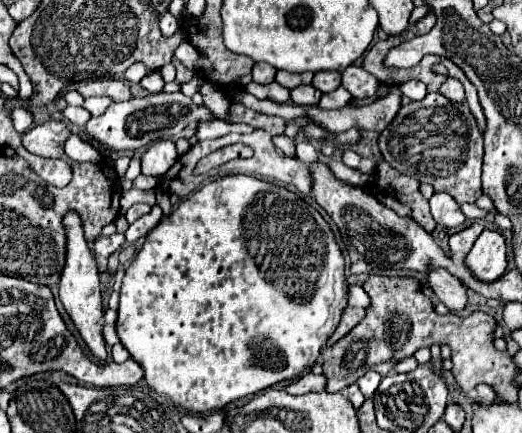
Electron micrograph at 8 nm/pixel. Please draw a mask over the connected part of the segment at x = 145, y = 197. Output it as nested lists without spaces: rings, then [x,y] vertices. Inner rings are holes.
[[[130,189],[122,195],[120,199],[120,215],[124,215],[134,203],[148,203],[148,205],[154,205],[156,203],[156,197],[154,197],[154,191],[140,191],[140,189]]]

